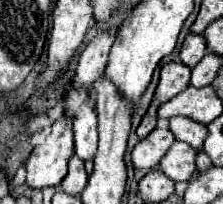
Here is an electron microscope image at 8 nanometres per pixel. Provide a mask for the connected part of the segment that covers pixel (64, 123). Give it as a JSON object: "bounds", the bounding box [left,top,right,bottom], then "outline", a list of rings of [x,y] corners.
{"bounds":[27,113,73,187],"outline":[[[61,113],[59,119],[51,125],[49,135],[45,141],[33,147],[29,159],[27,159],[27,185],[29,187],[57,187],[63,177],[67,175],[67,163],[69,157],[73,157],[73,129],[71,129],[73,117],[67,113]]]}

